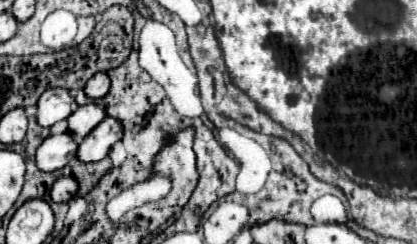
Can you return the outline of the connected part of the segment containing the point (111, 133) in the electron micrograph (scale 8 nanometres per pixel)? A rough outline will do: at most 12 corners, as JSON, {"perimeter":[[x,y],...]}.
{"perimeter":[[105,117],[77,147],[79,161],[101,161],[121,139],[121,123]]}

